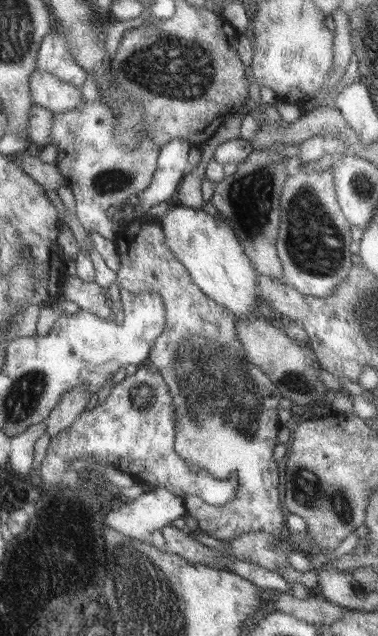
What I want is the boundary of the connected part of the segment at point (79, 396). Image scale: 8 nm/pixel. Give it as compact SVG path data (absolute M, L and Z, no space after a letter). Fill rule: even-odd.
M77 385L76 389L71 389L61 396L61 400L57 402L50 417L45 421L46 431L51 438L68 429L79 418L79 415L85 412L91 395L86 385Z

